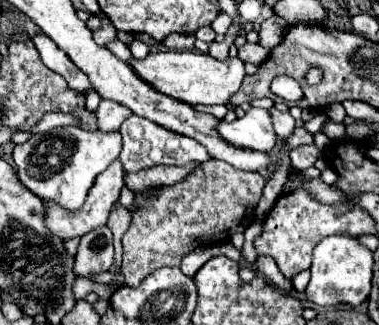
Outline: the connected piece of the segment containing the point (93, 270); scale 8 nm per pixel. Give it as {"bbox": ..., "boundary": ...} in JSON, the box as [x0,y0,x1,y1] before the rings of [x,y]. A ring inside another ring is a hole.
{"bbox":[74,225,114,277],"boundary":[[[108,225],[90,231],[80,239],[78,253],[74,257],[74,271],[80,277],[90,277],[100,271],[108,271],[114,255],[114,237]]]}

